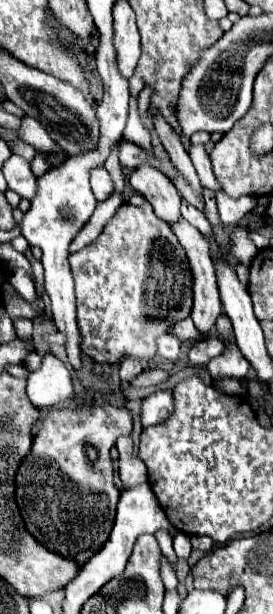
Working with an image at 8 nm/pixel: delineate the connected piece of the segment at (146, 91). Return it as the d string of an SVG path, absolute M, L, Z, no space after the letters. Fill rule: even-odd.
M144 87L143 90L138 95L138 110L142 122L144 123L144 126L148 130L153 129L153 124L148 117L148 107L151 95L152 89L150 89L150 87Z

